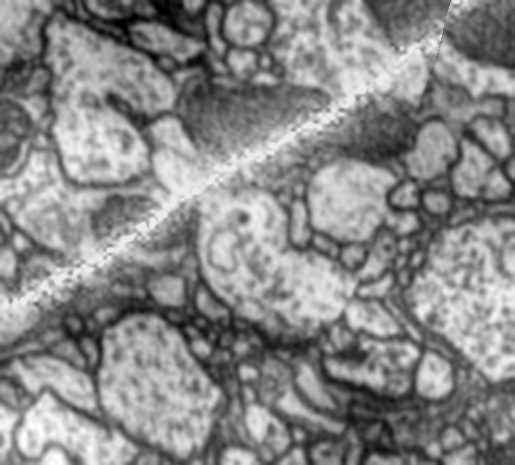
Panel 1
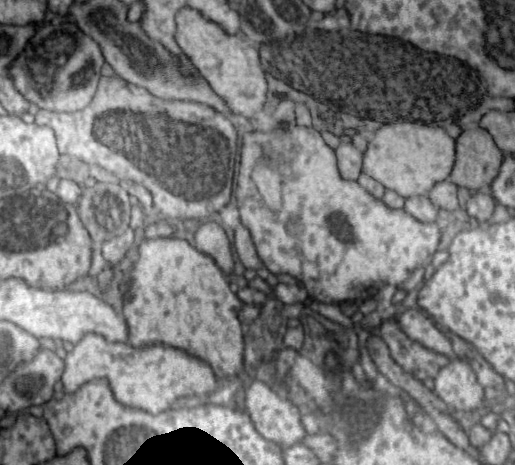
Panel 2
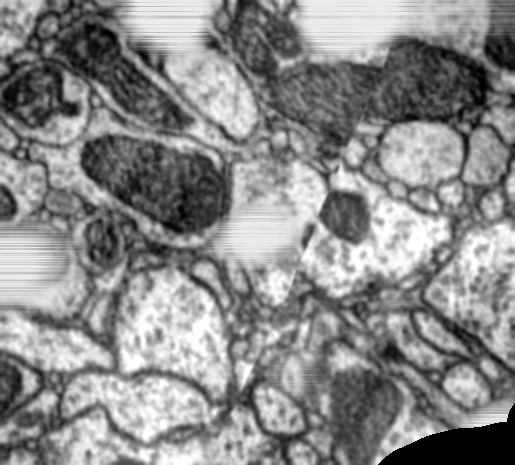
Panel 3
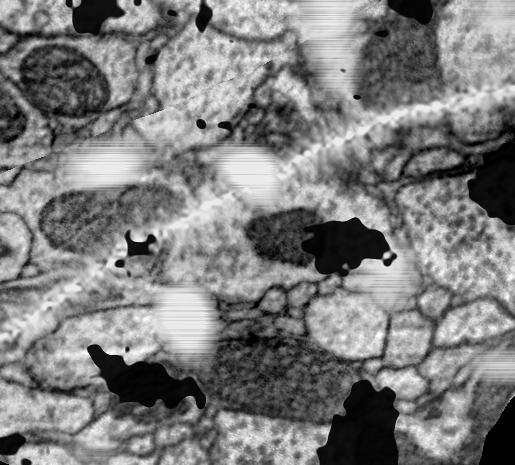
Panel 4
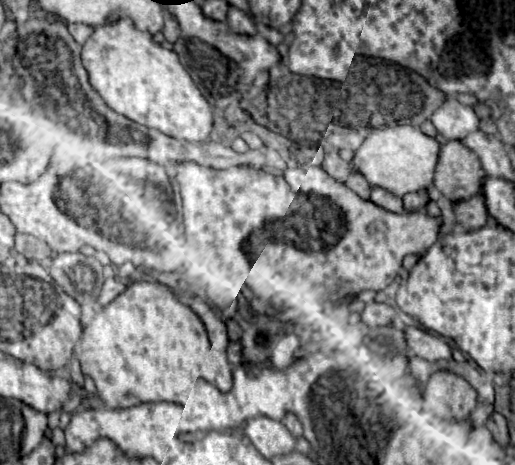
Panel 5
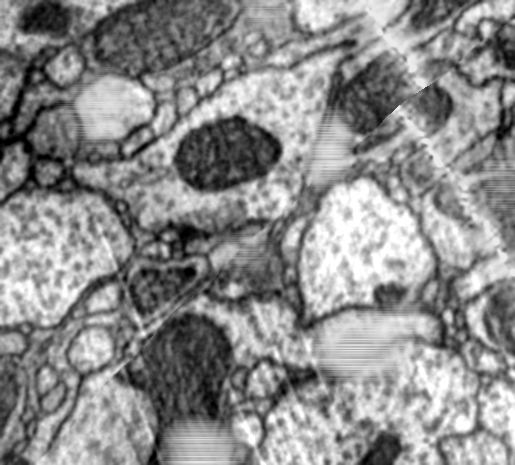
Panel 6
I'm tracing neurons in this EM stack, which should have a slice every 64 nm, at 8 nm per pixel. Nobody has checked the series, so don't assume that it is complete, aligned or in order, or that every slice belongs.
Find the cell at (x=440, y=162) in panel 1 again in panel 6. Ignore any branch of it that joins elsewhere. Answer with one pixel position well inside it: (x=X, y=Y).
(x=55, y=134)

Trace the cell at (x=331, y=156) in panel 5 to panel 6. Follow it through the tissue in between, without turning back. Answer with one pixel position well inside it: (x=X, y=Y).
(x=187, y=99)

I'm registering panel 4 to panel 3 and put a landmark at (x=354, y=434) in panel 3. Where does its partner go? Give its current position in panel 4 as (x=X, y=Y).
(x=406, y=31)

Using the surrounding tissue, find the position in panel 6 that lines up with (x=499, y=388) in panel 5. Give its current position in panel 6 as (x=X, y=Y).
(x=43, y=344)

